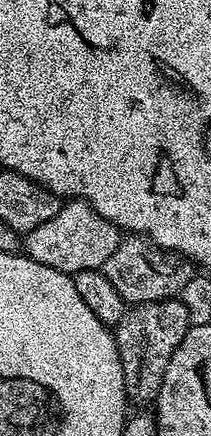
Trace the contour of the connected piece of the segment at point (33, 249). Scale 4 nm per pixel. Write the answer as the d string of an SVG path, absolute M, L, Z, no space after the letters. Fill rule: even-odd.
M71 198L64 203L63 209L49 222L41 222L37 230L29 230L21 240L22 251L33 262L41 262L41 266L53 266L53 270L61 270L74 274L81 270L102 269L109 260L109 254L117 250L121 239L121 230L115 224L110 224L86 200Z

